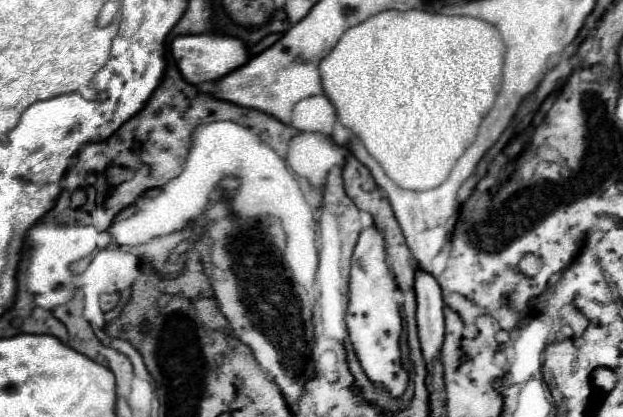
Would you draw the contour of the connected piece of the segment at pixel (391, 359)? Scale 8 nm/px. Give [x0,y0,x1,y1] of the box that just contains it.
[346,228,410,398]

